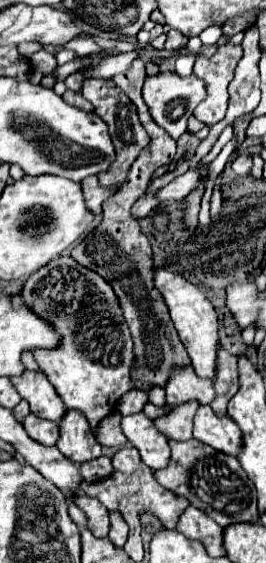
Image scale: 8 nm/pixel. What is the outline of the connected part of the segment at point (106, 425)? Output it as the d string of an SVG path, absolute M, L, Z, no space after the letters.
M113 410L111 416L107 416L105 420L101 420L97 424L97 434L95 434L97 442L103 446L115 446L115 448L121 448L123 444L127 444L127 438L121 432L119 422L121 422L121 414L117 410Z

